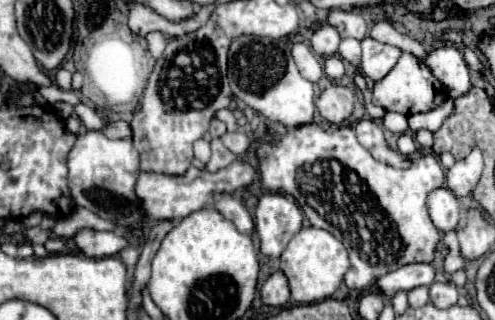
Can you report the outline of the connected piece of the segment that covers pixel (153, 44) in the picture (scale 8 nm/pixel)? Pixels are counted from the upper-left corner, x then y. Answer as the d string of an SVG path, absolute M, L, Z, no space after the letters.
M146 36L146 42L148 42L148 50L150 50L152 58L158 60L164 54L164 48L166 48L164 36Z

